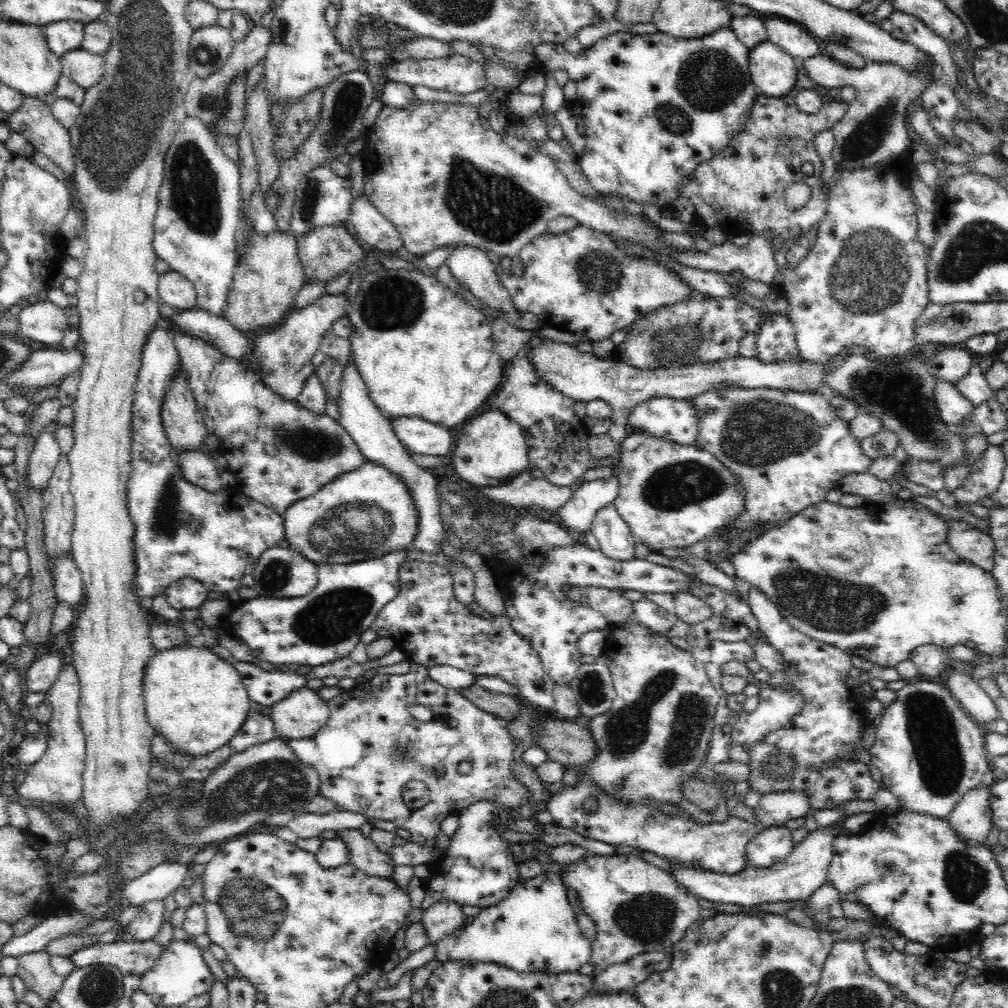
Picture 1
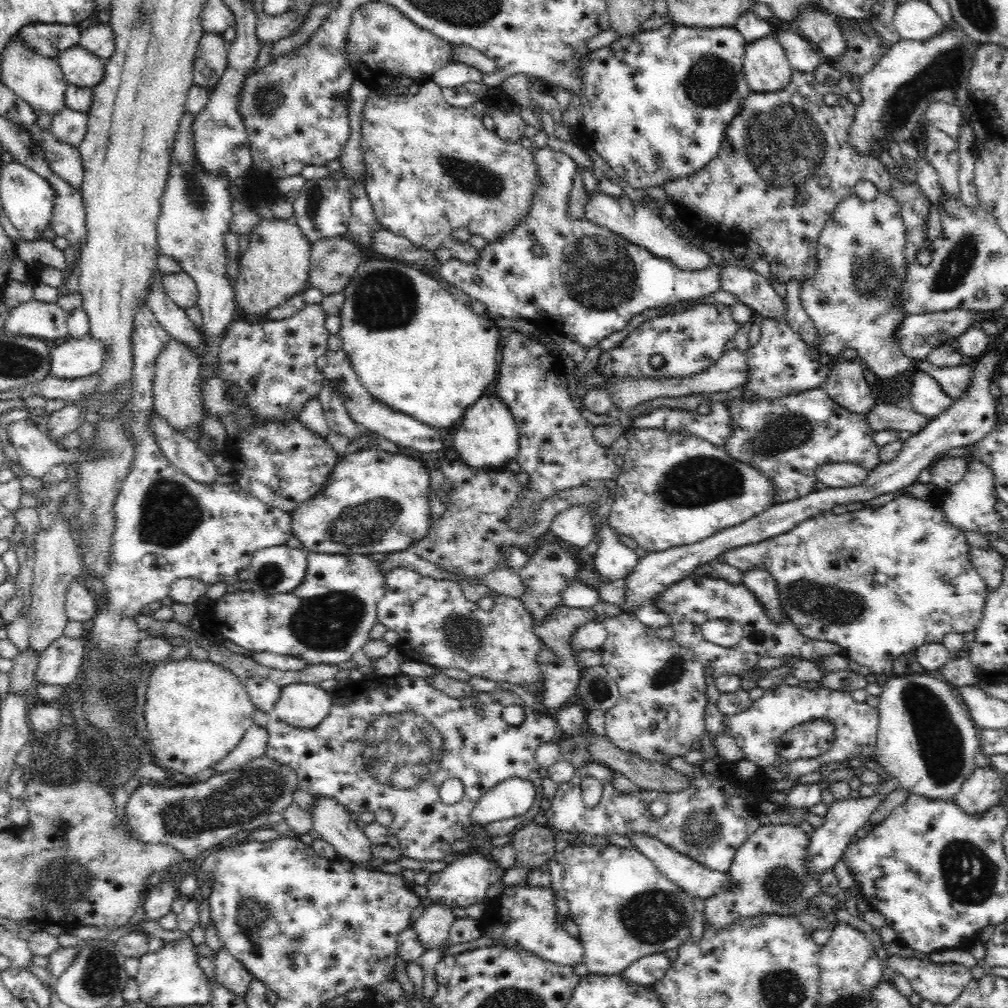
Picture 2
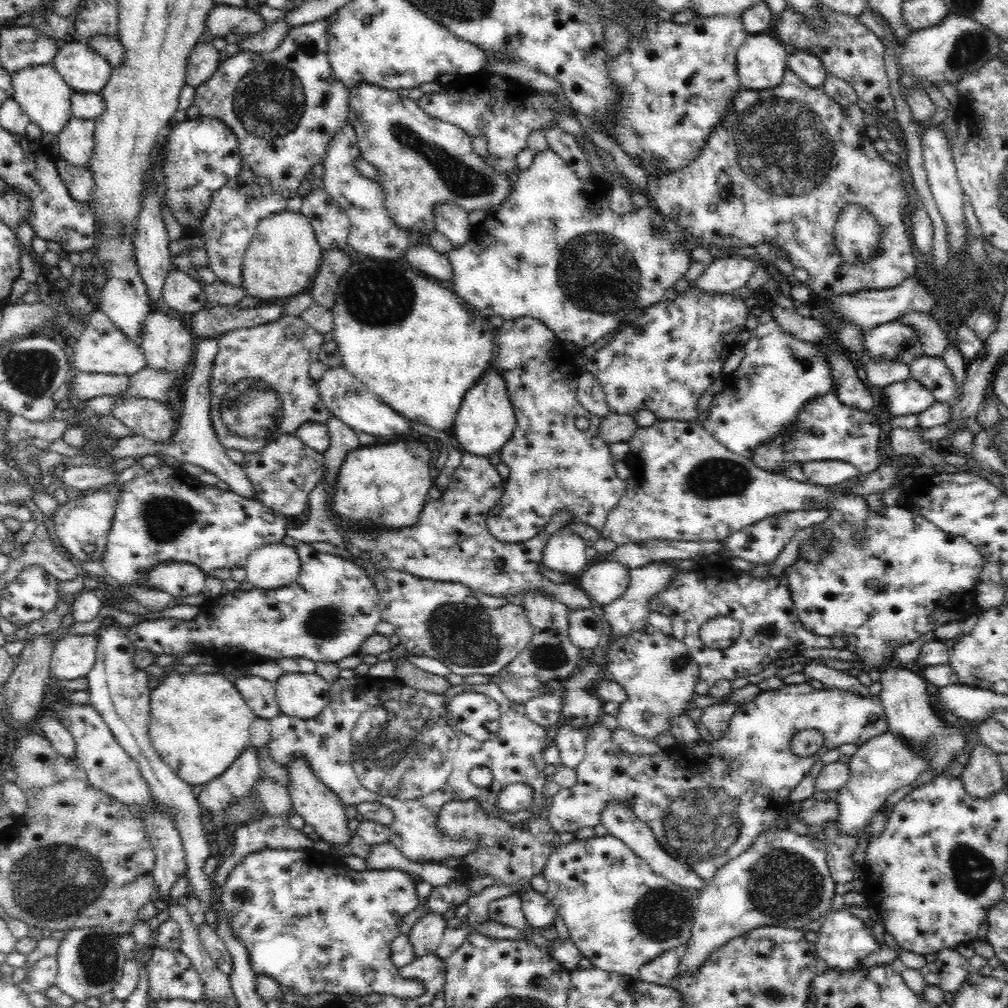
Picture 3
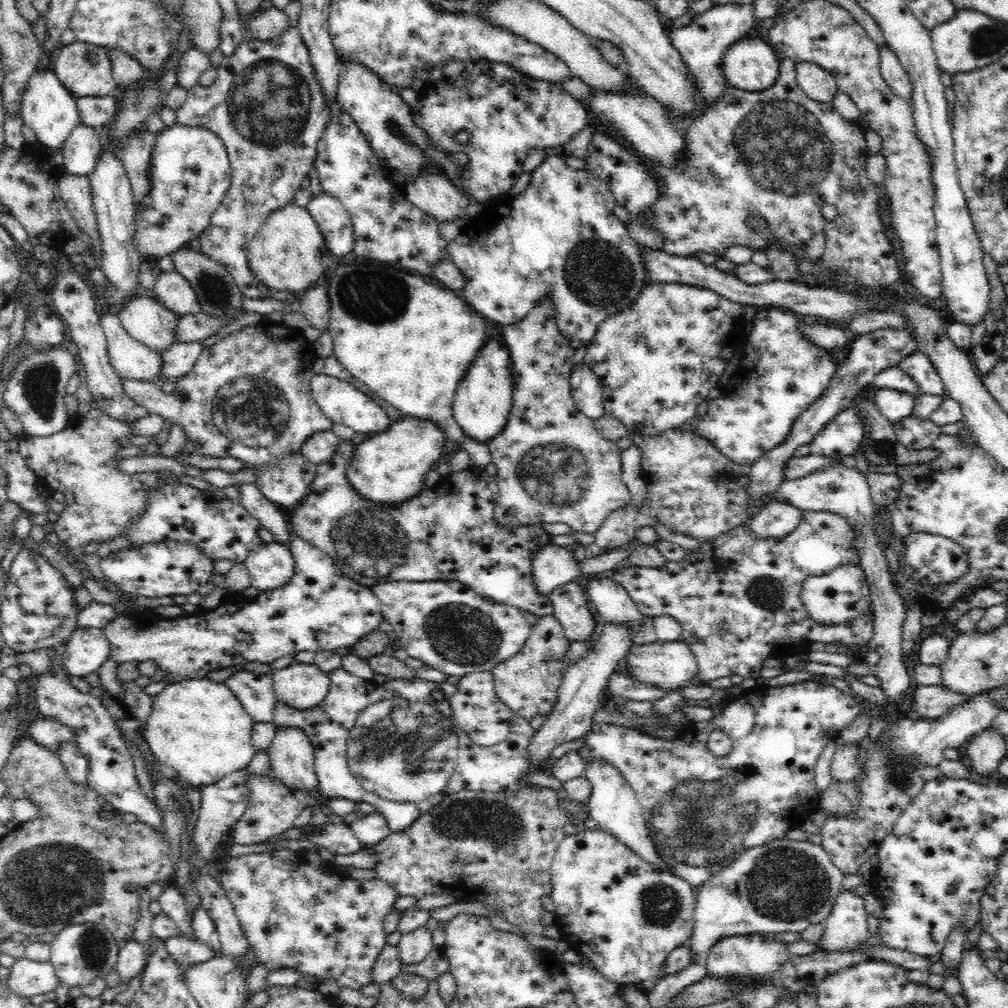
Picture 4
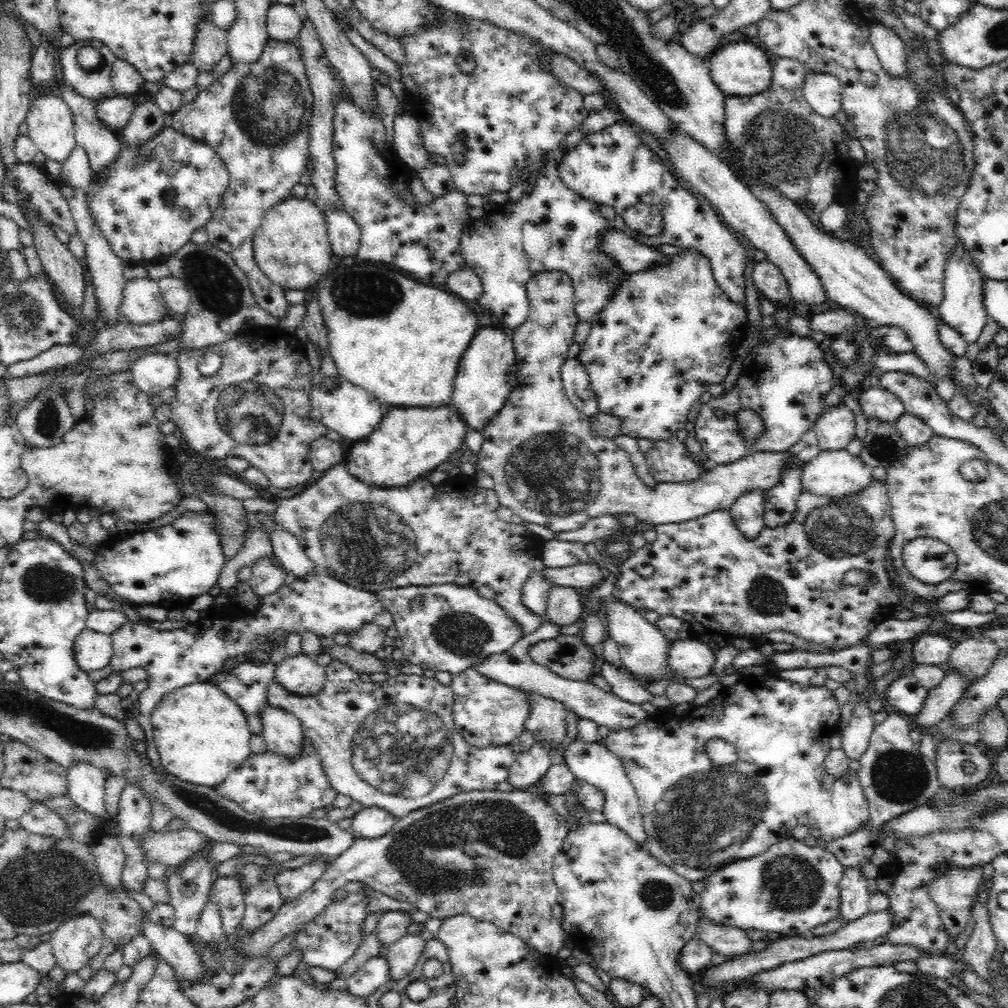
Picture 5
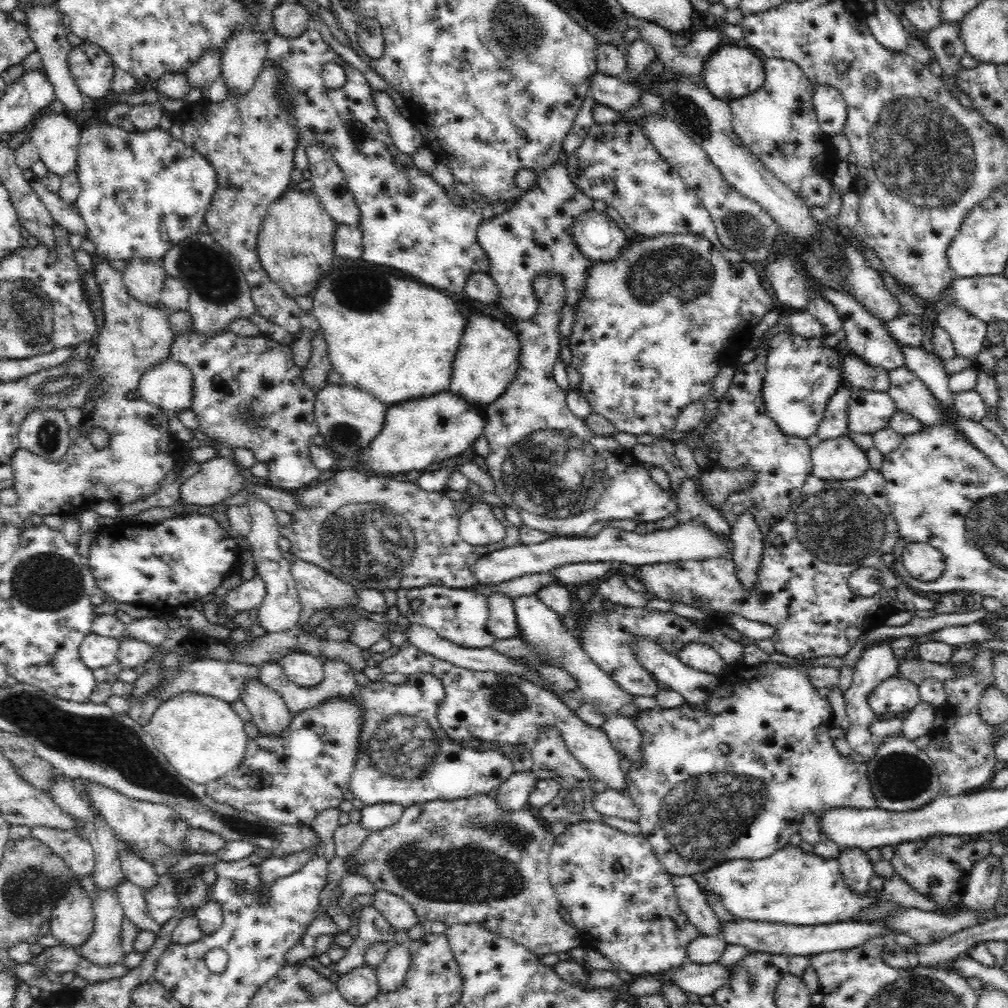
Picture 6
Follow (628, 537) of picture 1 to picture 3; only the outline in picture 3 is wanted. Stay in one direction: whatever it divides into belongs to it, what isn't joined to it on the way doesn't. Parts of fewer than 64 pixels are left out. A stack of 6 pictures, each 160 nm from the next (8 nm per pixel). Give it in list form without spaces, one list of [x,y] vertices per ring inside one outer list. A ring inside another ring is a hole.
[[[610,559],[590,566],[575,580],[578,587],[603,608],[624,595],[630,581],[628,567]]]

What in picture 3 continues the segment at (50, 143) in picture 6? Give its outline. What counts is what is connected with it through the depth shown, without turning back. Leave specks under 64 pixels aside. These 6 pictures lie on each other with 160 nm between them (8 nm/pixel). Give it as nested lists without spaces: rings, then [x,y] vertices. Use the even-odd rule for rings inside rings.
[[[53,64],[35,67],[24,67],[17,73],[11,74],[13,86],[13,99],[28,115],[30,122],[40,128],[42,134],[59,135],[60,131],[73,117],[71,109],[71,94],[74,90],[60,76]]]

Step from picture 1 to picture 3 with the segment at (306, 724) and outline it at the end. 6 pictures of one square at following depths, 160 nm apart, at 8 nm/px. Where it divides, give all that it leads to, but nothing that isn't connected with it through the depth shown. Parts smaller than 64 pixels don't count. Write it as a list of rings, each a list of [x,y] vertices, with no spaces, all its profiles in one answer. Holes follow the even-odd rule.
[[[284,672],[274,681],[280,713],[296,718],[314,718],[331,700],[331,684],[316,672]]]

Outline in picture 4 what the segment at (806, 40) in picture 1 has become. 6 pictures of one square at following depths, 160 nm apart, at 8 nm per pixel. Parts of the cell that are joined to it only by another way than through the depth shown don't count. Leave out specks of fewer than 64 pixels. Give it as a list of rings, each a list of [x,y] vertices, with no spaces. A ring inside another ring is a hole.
[[[796,63],[797,83],[808,98],[820,106],[832,106],[833,98],[839,91],[837,80],[816,63]]]

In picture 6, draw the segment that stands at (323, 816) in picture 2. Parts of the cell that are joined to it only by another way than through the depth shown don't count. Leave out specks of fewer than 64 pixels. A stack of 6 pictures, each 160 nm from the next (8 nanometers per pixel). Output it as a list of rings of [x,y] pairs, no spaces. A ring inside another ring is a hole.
[[[258,678],[249,679],[241,688],[239,700],[252,715],[252,727],[257,727],[262,735],[281,736],[288,729],[292,716],[284,700]]]

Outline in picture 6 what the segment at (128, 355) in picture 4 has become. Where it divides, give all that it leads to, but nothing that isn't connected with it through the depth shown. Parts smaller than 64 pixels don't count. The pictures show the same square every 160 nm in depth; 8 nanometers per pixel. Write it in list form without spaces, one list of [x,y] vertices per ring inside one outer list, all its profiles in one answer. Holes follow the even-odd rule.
[[[165,360],[147,370],[139,382],[139,393],[148,402],[171,416],[191,410],[193,403],[193,374],[181,362]]]

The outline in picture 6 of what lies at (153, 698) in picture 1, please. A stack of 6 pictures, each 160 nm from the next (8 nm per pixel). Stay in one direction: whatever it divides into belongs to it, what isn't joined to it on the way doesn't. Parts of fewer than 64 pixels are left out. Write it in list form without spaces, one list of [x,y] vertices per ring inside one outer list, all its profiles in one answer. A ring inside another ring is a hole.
[[[184,692],[184,694],[172,696],[168,702],[164,702],[154,712],[147,732],[152,736],[155,748],[166,757],[166,760],[180,776],[203,785],[236,768],[244,760],[247,743],[250,740],[249,730],[247,730],[244,720],[236,715],[230,703],[220,698],[195,694],[194,692]]]

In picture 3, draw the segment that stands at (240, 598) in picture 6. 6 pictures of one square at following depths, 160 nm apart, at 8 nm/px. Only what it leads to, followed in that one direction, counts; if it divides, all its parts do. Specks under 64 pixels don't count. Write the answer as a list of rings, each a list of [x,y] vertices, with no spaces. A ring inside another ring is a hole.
[[[274,542],[253,550],[244,566],[246,581],[254,589],[280,589],[291,585],[300,572],[300,559],[294,547]]]

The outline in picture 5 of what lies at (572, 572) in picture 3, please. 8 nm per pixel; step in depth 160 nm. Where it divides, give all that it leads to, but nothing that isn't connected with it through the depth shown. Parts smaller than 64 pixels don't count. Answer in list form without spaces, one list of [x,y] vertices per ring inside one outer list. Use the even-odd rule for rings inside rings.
[[[542,563],[531,572],[527,581],[524,582],[520,599],[522,599],[522,605],[530,610],[530,613],[538,615],[542,619],[542,623],[544,623],[549,620],[547,615],[547,595],[552,586],[540,573],[541,567],[544,567]]]

